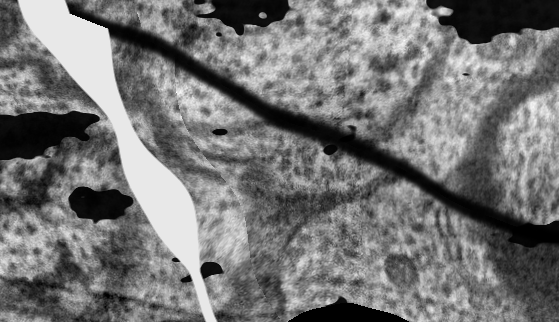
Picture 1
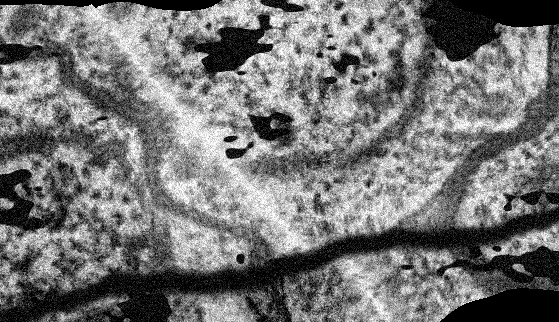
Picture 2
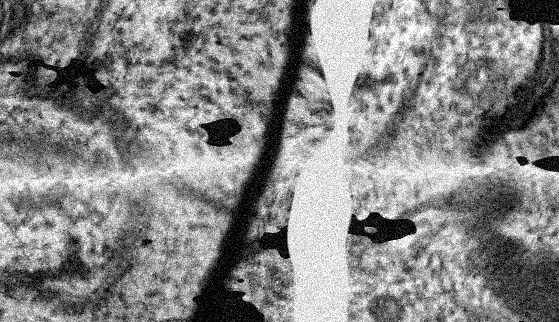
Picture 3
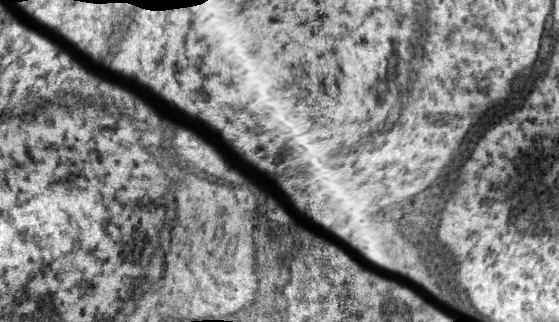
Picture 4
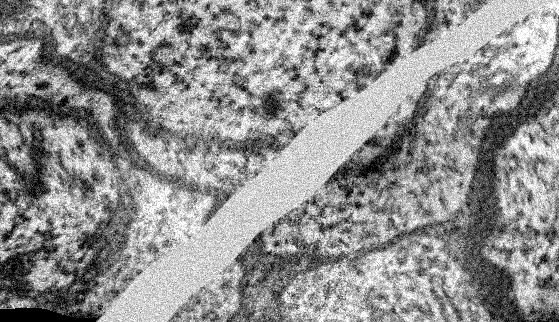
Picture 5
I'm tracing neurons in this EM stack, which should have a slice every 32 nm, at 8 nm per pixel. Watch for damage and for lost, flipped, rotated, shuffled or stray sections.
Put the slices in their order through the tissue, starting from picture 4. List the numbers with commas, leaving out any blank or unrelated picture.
4, 2, 5, 1, 3

